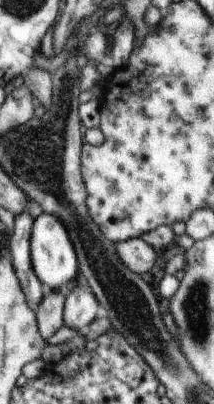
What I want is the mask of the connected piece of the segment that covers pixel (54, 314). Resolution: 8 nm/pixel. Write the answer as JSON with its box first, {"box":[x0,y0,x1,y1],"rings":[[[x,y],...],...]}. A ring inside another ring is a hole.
{"box":[34,290,66,340],"rings":[[[45,290],[44,296],[36,305],[37,310],[34,313],[36,315],[36,326],[44,340],[47,340],[63,325],[62,307],[64,306],[65,295],[66,292],[64,291]]]}

